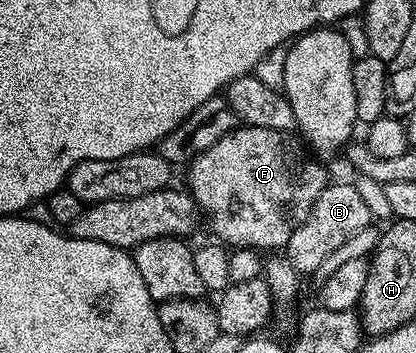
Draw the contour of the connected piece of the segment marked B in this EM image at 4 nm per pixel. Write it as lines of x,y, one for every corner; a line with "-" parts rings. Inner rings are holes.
327,183
320,198
316,198
308,218
304,218
304,222
294,231
292,238
288,238
284,255
290,259
298,273
317,273
321,269
324,258
328,258
328,254
334,253
342,243
348,242
352,234
371,227
371,224
372,217
369,214
367,203
360,198
359,191
354,188
353,183

